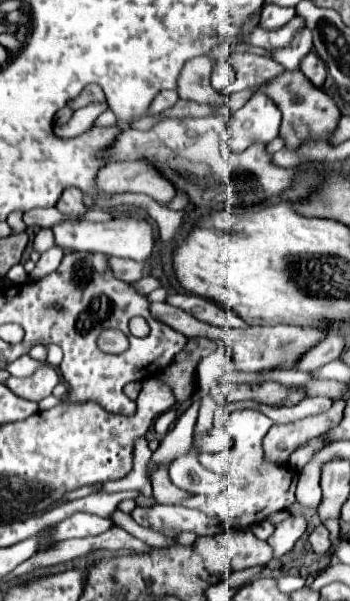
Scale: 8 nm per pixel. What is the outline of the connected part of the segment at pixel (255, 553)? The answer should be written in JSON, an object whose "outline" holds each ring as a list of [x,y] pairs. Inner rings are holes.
{"outline":[[[236,532],[236,536],[244,536],[244,540],[240,540],[240,552],[232,560],[232,566],[240,566],[240,570],[244,570],[250,566],[266,566],[272,560],[270,546],[258,540],[252,532]]]}

